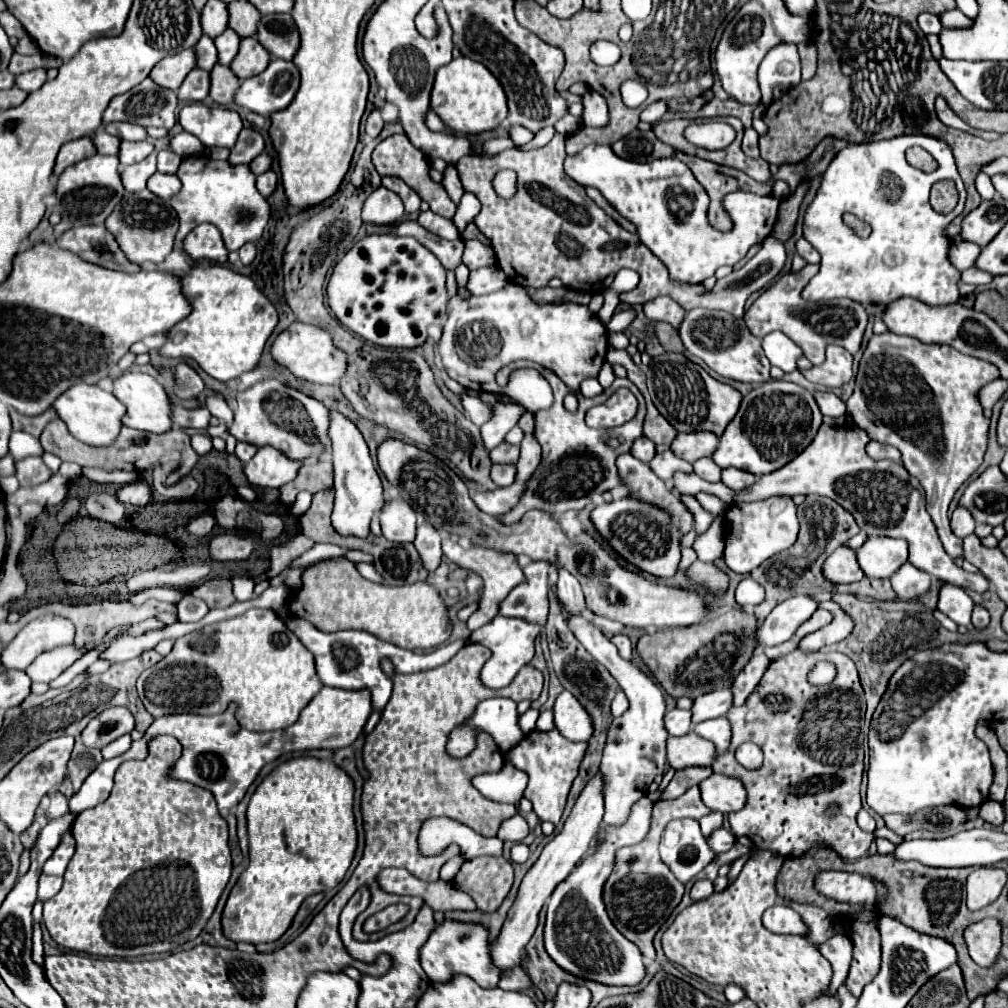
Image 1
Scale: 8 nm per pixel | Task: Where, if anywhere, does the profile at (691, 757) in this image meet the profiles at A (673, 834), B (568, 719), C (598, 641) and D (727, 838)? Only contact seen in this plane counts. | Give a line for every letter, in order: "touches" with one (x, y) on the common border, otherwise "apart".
A: apart
B: apart
C: touches (666, 749)
D: apart

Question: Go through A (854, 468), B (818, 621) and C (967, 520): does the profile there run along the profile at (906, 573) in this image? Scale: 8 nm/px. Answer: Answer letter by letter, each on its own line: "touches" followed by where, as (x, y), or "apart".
A: touches (920, 569)
B: apart
C: apart

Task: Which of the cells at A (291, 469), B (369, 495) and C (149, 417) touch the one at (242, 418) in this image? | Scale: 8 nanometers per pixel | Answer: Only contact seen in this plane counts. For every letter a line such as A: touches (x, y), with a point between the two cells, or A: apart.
A: touches (282, 452)
B: touches (327, 431)
C: apart

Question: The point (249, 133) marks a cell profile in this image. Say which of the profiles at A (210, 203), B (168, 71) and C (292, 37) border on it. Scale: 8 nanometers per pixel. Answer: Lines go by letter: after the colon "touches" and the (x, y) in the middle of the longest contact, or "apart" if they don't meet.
A: touches (238, 164)
B: apart
C: apart

